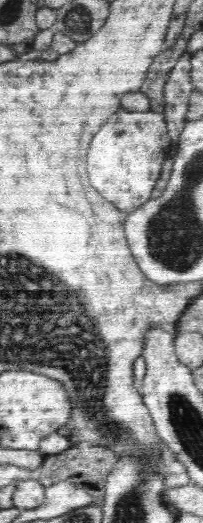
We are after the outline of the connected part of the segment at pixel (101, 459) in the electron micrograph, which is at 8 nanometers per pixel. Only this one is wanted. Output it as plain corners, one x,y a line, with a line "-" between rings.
83,440
83,442
68,448
64,453
46,456
43,464
32,470
36,473
33,478
37,479
45,488
53,486
56,482
67,480
82,486
93,498
102,502
106,494
107,476
115,468
117,458
117,456
113,456
112,450
104,448
100,444

